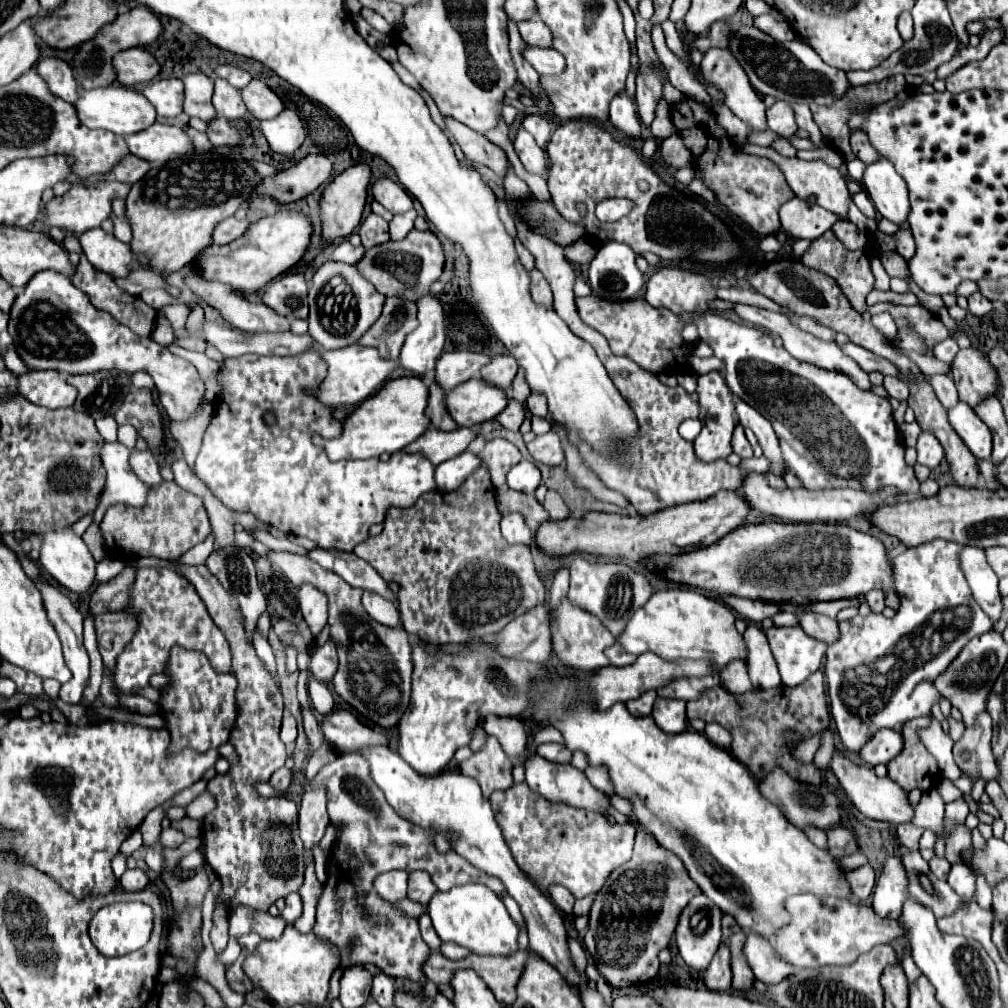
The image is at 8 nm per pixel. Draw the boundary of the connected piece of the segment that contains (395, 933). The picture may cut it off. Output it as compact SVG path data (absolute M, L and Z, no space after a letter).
M342 754L338 760L324 766L312 782L326 784L330 822L338 826L336 842L328 854L328 880L316 906L316 924L312 932L338 946L338 968L348 968L356 962L376 964L392 978L406 978L424 986L428 978L422 966L430 956L430 948L420 936L418 918L406 916L400 908L378 896L374 890L376 876L390 870L426 870L434 878L438 890L478 882L492 888L498 896L502 894L504 884L500 884L494 876L472 868L472 864L456 852L440 854L426 830L398 816L386 802L384 792L380 792L372 780L370 764L364 756Z

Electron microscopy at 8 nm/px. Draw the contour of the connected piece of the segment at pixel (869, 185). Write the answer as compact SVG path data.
M878 160L872 166L866 166L864 180L862 180L868 196L872 198L876 210L896 222L898 226L908 222L910 202L908 202L908 188L904 178L892 168L888 160Z

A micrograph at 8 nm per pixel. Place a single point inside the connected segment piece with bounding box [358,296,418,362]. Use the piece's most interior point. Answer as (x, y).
(387, 334)

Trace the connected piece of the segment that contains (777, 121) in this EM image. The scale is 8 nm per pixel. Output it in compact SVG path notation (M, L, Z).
M776 100L772 108L766 110L766 120L768 120L768 128L774 130L776 134L780 134L782 138L788 138L792 142L794 148L804 148L804 150L812 150L816 148L812 144L812 140L802 140L802 138L796 138L796 120L794 120L794 110L788 102L780 102Z

